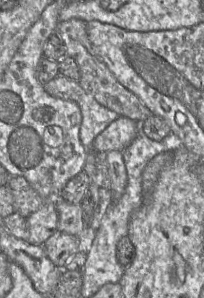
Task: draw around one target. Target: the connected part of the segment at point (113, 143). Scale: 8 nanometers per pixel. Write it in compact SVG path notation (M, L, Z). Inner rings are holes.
M118 117L95 137L89 150L122 152L136 138L140 128L138 123L127 117Z

